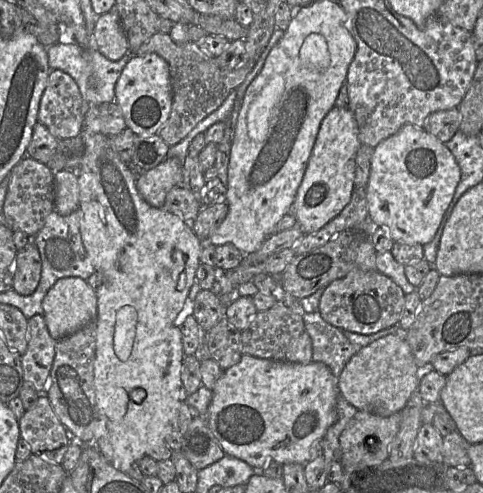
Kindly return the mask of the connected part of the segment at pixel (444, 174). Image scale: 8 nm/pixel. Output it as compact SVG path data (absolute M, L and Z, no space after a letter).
M405 124L397 133L373 148L365 188L369 216L376 227L386 229L394 242L424 246L434 238L459 181L460 167L445 142L440 142L423 128Z

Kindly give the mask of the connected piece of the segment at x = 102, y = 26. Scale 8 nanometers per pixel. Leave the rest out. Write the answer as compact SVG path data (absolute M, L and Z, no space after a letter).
M115 6L99 15L94 28L97 50L108 60L117 61L129 52L129 43Z

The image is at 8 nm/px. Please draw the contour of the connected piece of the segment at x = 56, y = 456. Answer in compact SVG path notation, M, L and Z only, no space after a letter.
M46 394L25 410L19 419L20 437L29 444L32 454L62 465L72 437L58 419Z

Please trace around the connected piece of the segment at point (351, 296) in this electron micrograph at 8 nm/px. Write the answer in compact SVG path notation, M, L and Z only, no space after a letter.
M352 270L325 288L320 298L319 312L326 322L341 330L370 335L398 325L404 302L405 293L388 276L379 271Z

